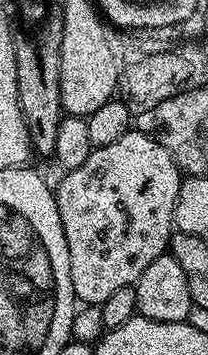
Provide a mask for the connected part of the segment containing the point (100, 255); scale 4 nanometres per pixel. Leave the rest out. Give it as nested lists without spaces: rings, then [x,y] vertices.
[[[129,131],[121,135],[116,143],[94,148],[88,155],[88,159],[80,167],[69,170],[65,176],[66,178],[59,185],[56,185],[56,196],[60,219],[62,220],[68,251],[70,252],[70,274],[72,275],[74,295],[79,302],[101,307],[120,288],[128,288],[138,282],[140,275],[144,275],[144,267],[148,267],[148,263],[152,263],[152,259],[156,259],[160,254],[167,252],[171,236],[175,232],[174,208],[176,207],[176,199],[180,195],[180,183],[182,182],[183,174],[180,172],[178,164],[172,159],[169,151],[164,147],[160,147],[160,143],[156,138],[148,136],[147,133]]]

